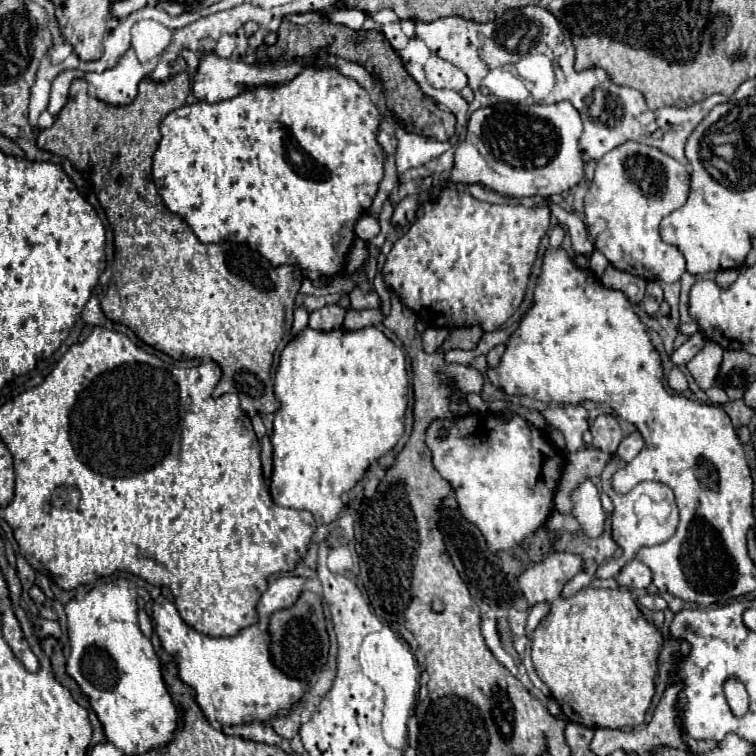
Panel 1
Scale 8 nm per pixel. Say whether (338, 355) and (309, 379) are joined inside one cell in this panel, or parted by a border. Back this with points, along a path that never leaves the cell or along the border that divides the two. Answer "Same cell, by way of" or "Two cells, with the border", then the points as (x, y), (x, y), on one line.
Same cell, by way of (319, 362)

